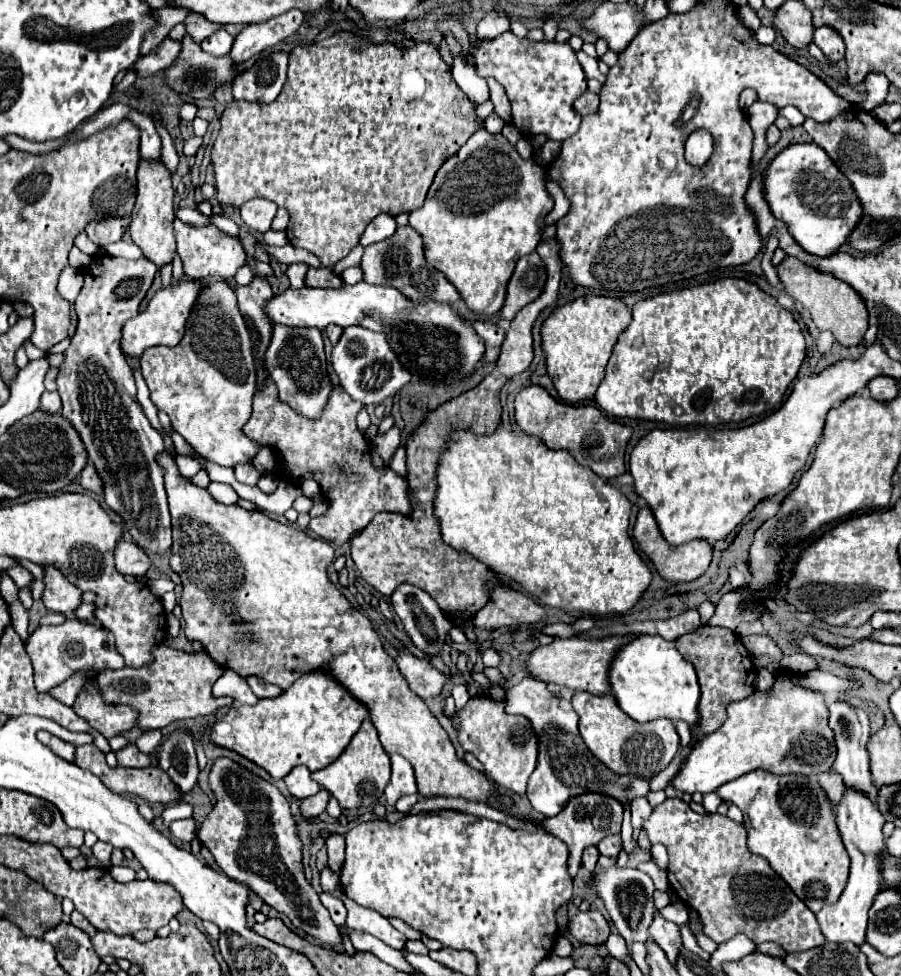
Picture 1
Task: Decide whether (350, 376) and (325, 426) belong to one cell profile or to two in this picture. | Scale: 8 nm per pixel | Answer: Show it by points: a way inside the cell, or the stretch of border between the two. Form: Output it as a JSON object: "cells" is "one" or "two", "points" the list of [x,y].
{"cells":"two","points":[[341,386],[344,388],[344,391],[347,392],[347,394],[351,396],[351,398],[354,401],[359,401],[364,405]]}

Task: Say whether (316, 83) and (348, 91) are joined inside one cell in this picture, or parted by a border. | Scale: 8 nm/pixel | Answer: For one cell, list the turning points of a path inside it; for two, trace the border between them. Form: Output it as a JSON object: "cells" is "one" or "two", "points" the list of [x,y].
{"cells":"one","points":[[332,88]]}

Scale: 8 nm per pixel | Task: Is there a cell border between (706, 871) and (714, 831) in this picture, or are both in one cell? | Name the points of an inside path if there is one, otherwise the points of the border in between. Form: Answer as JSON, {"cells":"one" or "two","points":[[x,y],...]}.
{"cells":"one","points":[[716,852]]}

